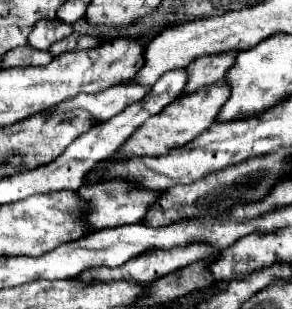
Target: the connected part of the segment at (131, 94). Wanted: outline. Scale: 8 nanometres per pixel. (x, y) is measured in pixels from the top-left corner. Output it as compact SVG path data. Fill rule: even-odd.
M134 83L116 85L102 93L94 93L94 95L82 93L78 97L72 97L70 101L62 101L62 105L56 105L48 113L66 111L66 109L84 109L96 121L108 121L110 117L122 113L124 107L140 101L148 91L150 91L150 87L142 87L142 85L134 85Z

